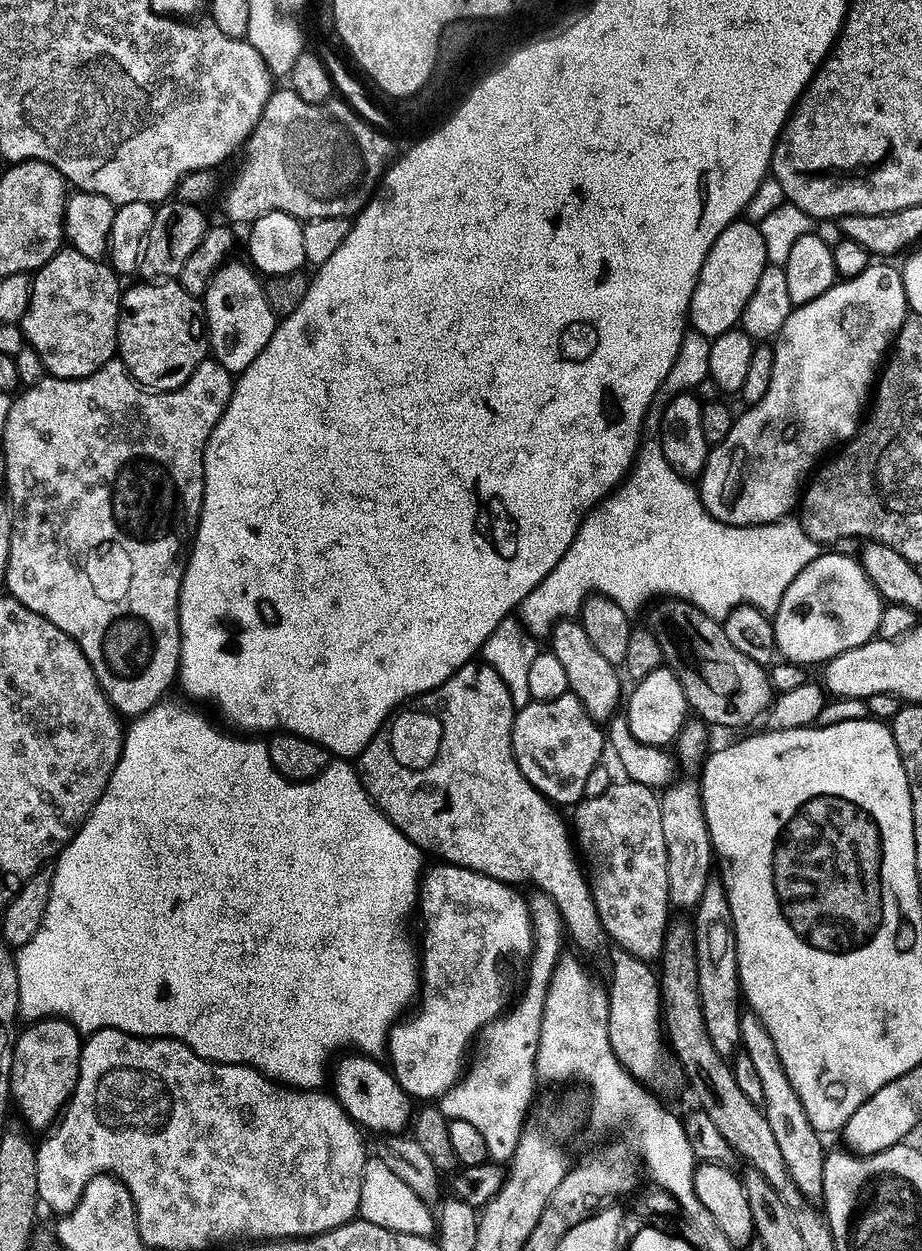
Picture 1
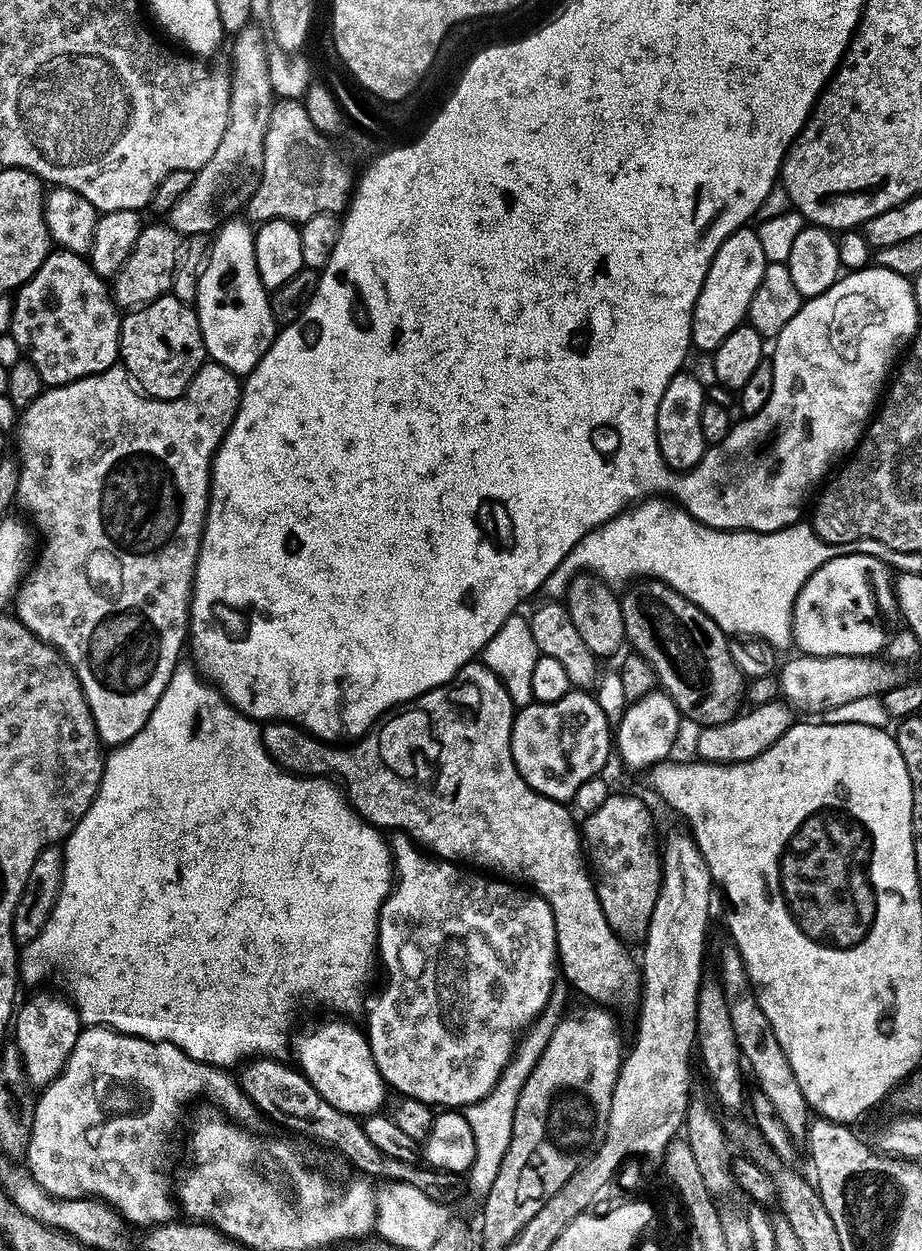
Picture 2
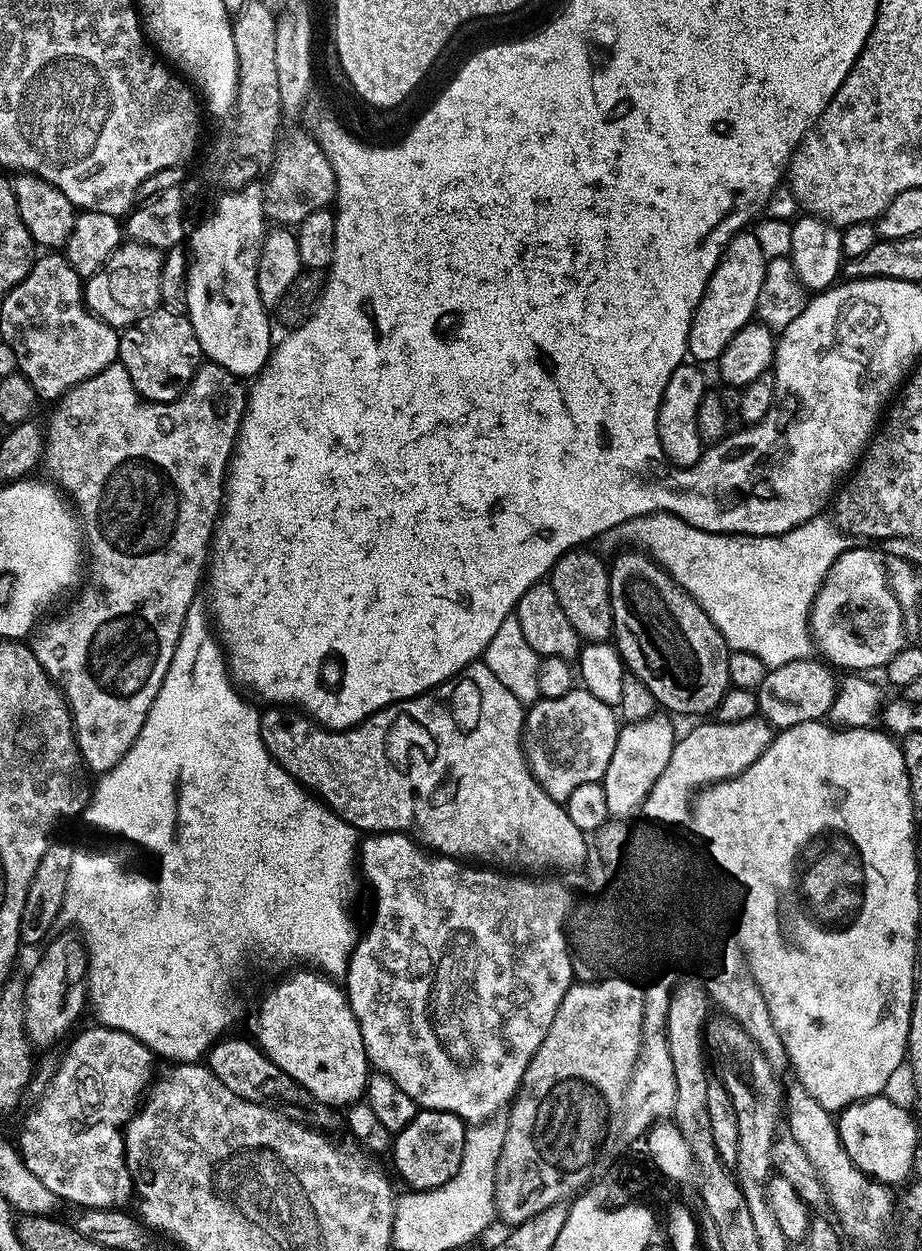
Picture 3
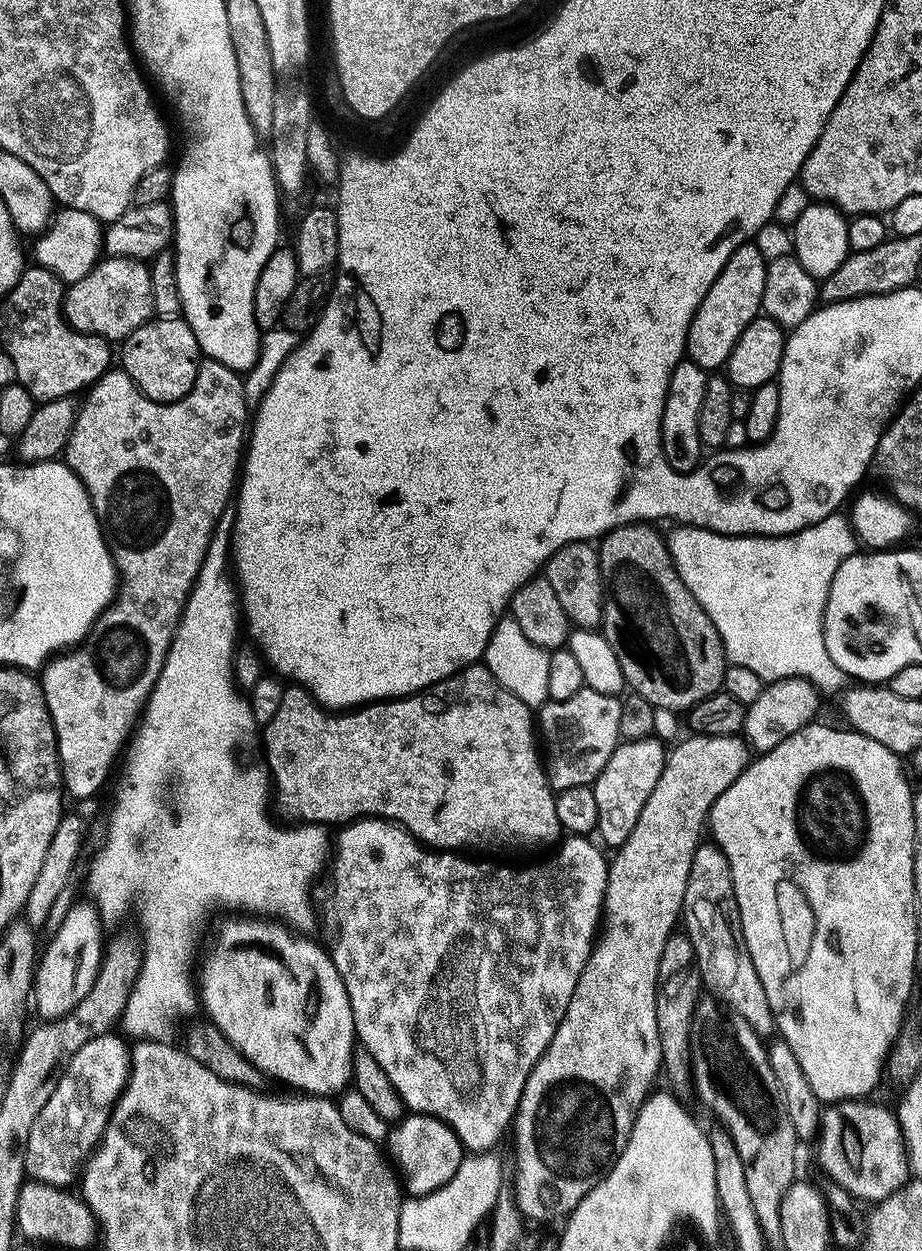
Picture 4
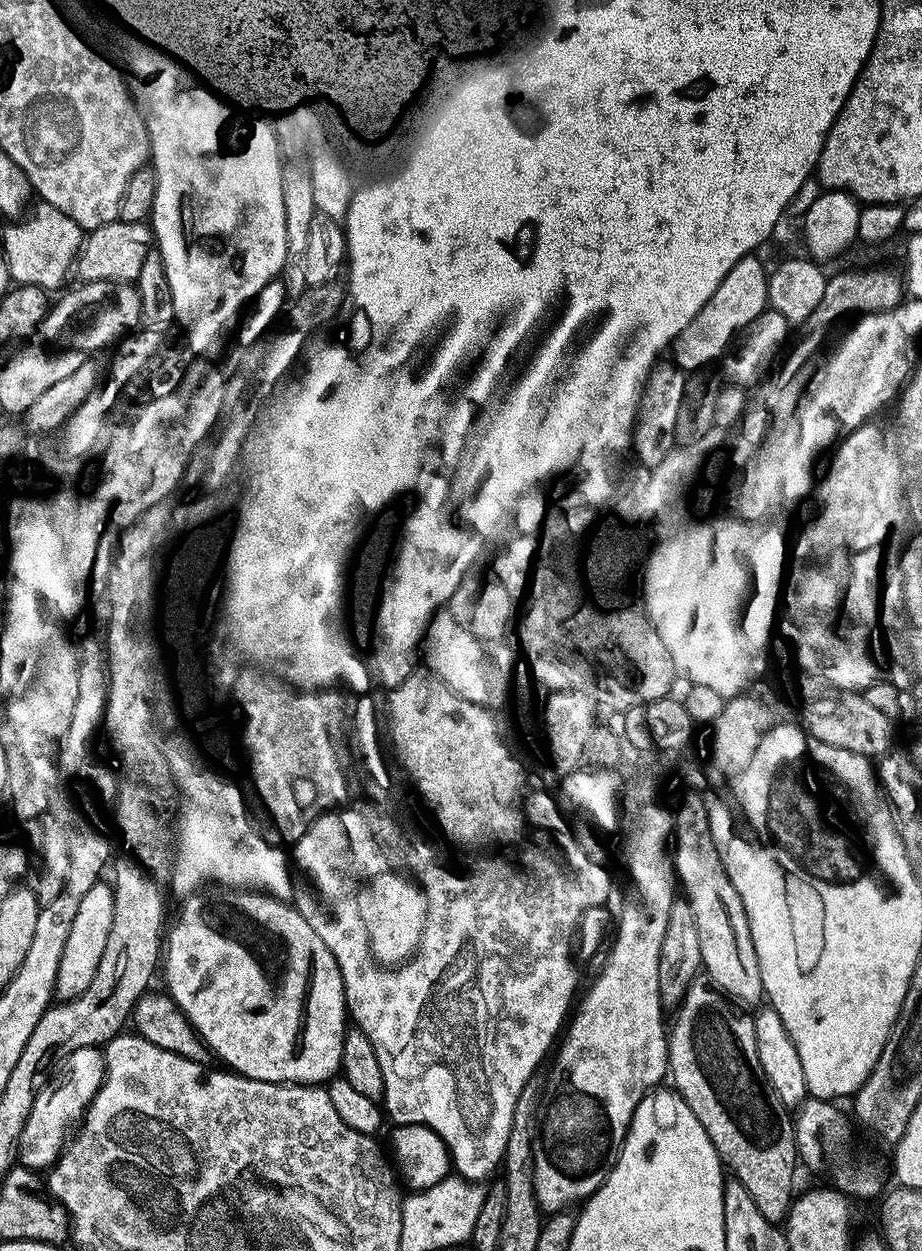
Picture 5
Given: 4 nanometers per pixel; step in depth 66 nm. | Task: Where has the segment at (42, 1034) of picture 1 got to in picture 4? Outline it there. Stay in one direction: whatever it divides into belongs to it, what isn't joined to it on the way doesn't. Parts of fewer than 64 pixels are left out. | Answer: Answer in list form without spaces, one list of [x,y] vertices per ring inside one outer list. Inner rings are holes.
[[[73,903],[70,914],[66,914],[66,922],[62,922],[55,929],[52,942],[45,952],[43,949],[38,962],[34,979],[34,1012],[41,1016],[41,1021],[66,1018],[66,1014],[78,1010],[78,1006],[86,1002],[86,994],[94,990],[94,982],[98,982],[100,968],[104,965],[104,931],[106,925],[95,904]]]

